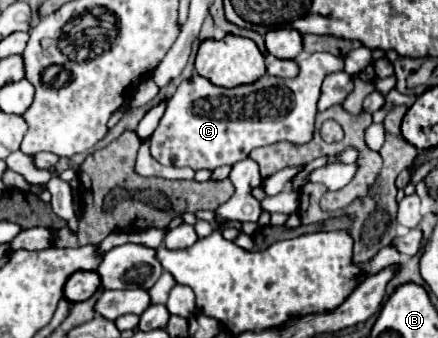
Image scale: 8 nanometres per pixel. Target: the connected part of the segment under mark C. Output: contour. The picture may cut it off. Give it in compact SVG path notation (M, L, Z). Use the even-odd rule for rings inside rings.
M312 53L298 63L300 71L292 79L262 75L256 83L224 89L208 79L194 75L184 79L170 97L168 107L150 137L152 157L162 165L190 167L194 171L214 171L222 165L236 165L246 159L252 149L288 141L306 145L314 137L314 119L318 113L320 87L326 75L344 69L344 59L332 53ZM242 115L270 115L266 119L250 119Z

